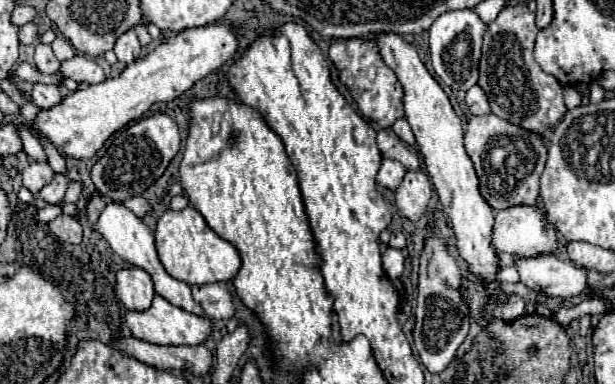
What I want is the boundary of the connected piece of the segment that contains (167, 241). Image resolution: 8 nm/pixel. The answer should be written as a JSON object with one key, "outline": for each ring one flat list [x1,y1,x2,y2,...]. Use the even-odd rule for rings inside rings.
{"outline":[[185,207,183,211,167,211,157,223,155,245,165,271,171,277,185,281,189,285,209,285,209,283,231,281,241,269,239,251,229,241,221,239,207,225,203,215,193,207]]}

